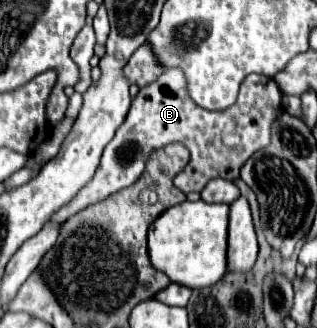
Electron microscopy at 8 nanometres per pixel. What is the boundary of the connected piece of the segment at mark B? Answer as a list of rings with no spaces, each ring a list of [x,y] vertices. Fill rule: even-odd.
[[[170,69],[164,71],[154,83],[140,89],[134,97],[128,117],[122,127],[116,131],[114,139],[106,145],[102,153],[100,167],[92,181],[88,181],[72,201],[60,207],[52,217],[50,225],[60,225],[68,217],[86,209],[92,203],[98,203],[112,193],[132,185],[144,171],[144,163],[152,149],[164,147],[168,143],[180,141],[190,151],[190,163],[174,177],[174,185],[184,191],[200,191],[210,179],[222,177],[234,181],[240,175],[240,167],[248,161],[252,153],[266,147],[270,143],[270,123],[278,111],[282,111],[282,93],[274,79],[266,81],[266,75],[248,75],[238,91],[238,101],[224,111],[208,111],[198,107],[186,91],[186,79],[182,79],[182,71]]]

